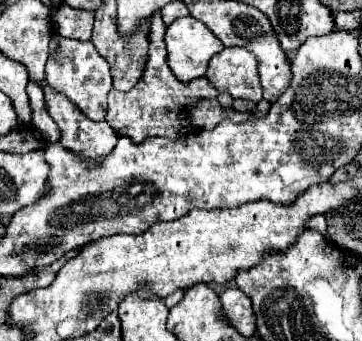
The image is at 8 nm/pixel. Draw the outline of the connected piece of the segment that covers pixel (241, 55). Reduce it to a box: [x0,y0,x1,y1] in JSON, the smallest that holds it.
[206,47,262,99]

